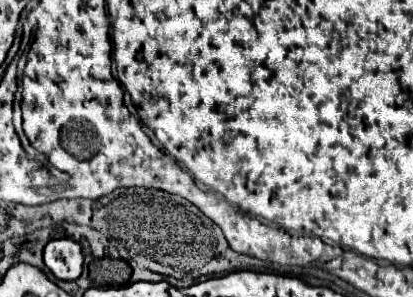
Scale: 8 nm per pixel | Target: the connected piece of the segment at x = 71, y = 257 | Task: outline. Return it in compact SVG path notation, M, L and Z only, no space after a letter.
M69 237L49 241L45 247L45 265L57 279L75 281L83 271L81 245Z

